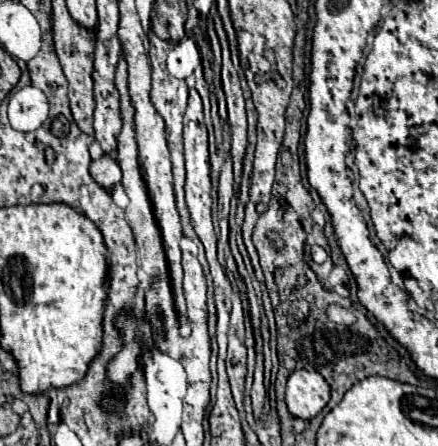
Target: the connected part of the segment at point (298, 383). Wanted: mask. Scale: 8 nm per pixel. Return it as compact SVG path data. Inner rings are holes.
M293 371L287 381L285 403L293 417L311 421L329 403L329 385L317 371Z

